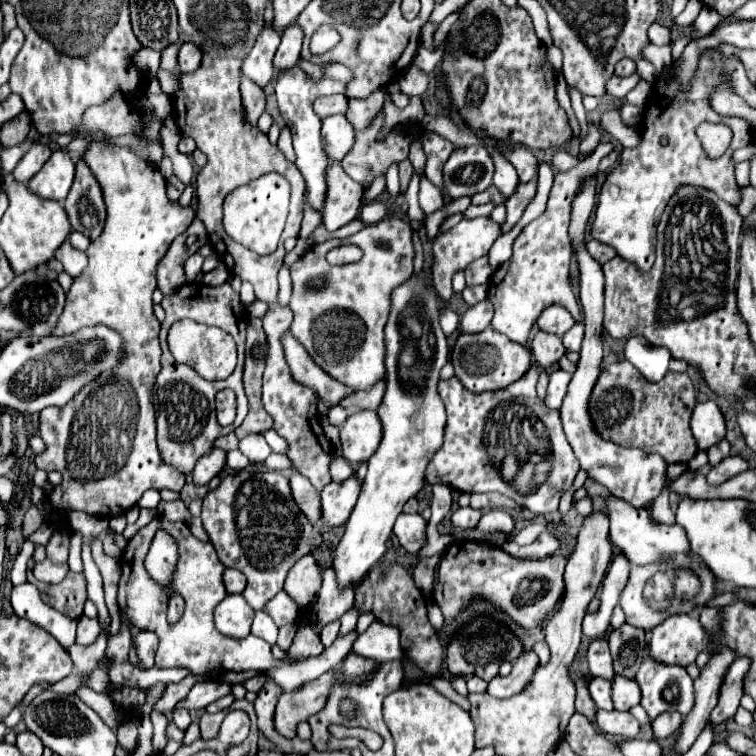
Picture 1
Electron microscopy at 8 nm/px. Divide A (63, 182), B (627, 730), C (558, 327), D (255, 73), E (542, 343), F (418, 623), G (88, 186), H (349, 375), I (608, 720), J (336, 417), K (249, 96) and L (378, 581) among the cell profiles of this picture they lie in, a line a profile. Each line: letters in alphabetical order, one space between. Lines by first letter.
A
B I
C
D
E
F L
G
H
J
K

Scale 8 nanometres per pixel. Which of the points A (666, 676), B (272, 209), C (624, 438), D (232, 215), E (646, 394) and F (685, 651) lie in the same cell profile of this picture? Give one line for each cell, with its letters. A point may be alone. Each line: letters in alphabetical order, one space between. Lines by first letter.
A
B D
C E
F

